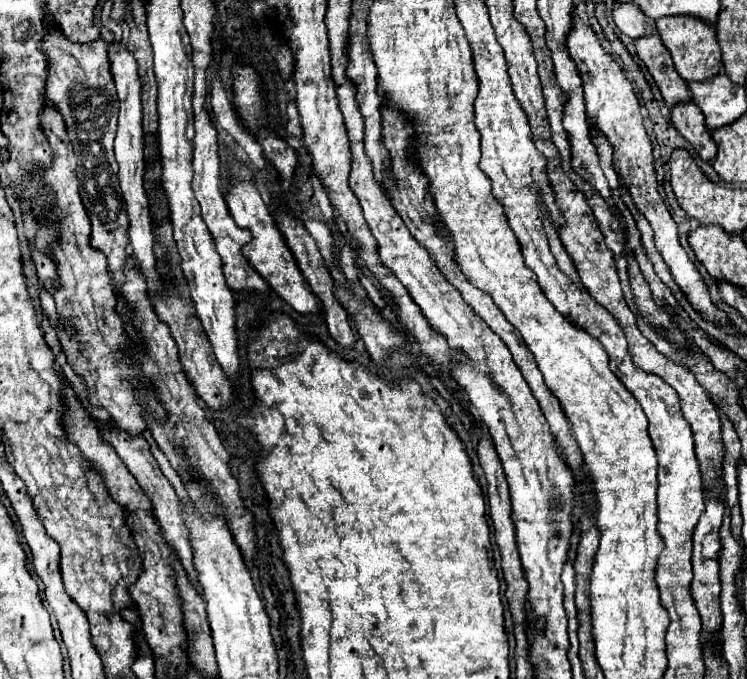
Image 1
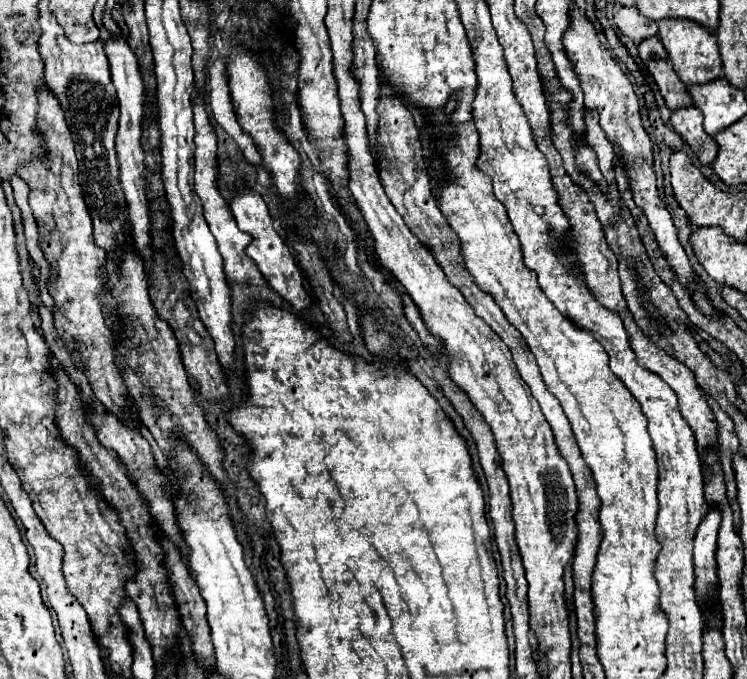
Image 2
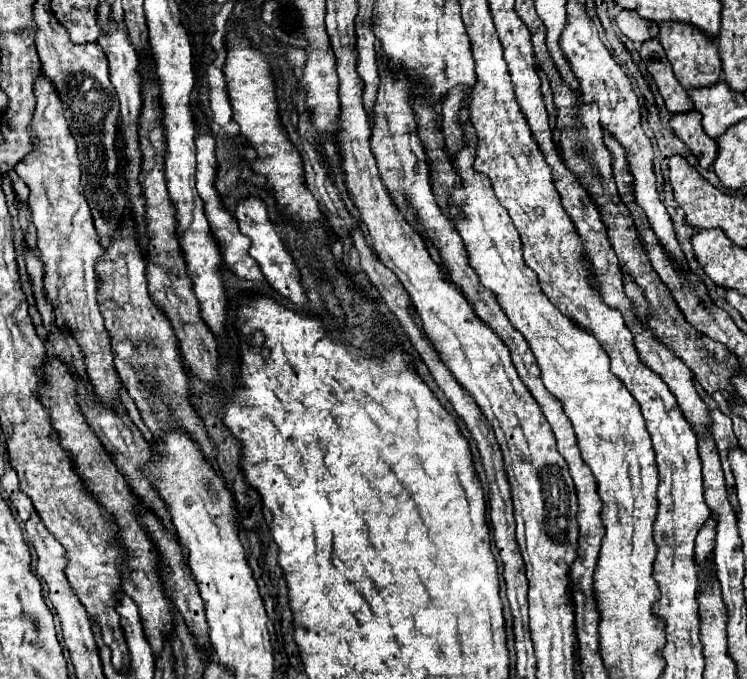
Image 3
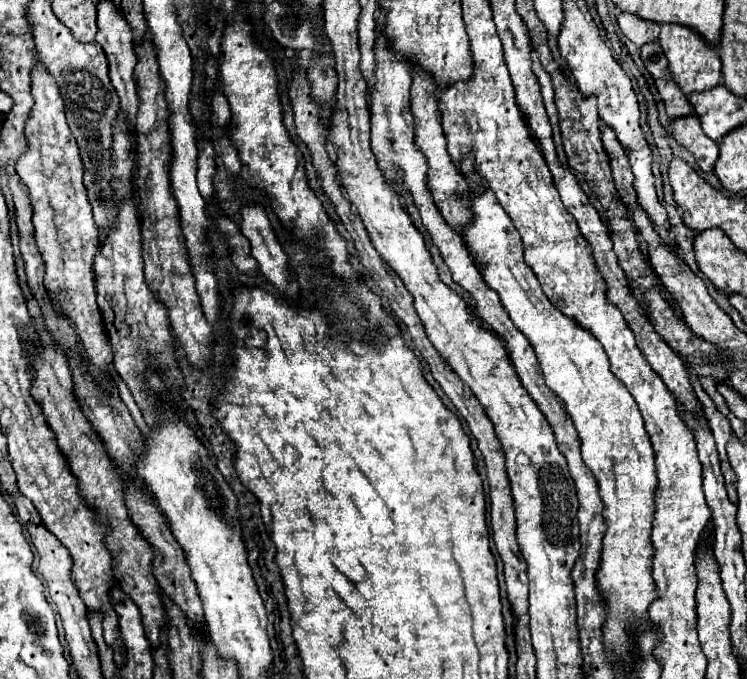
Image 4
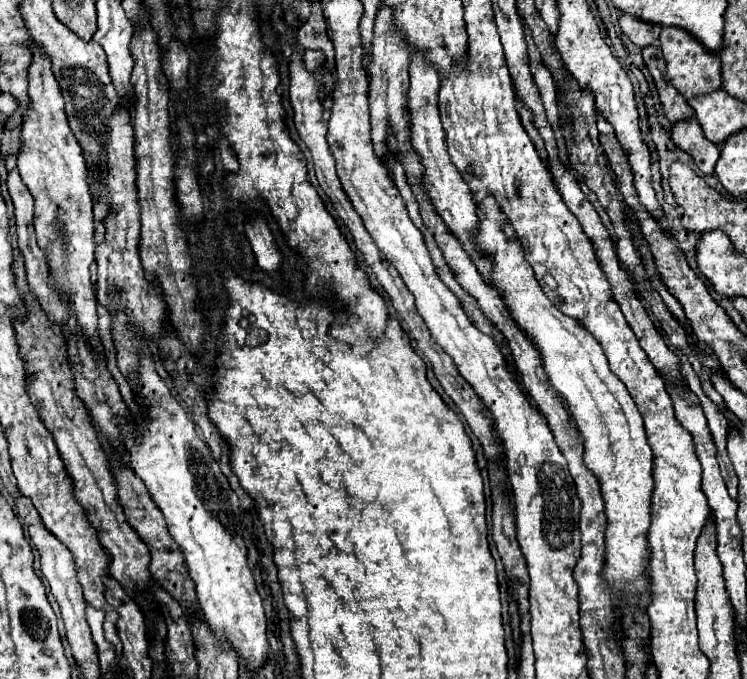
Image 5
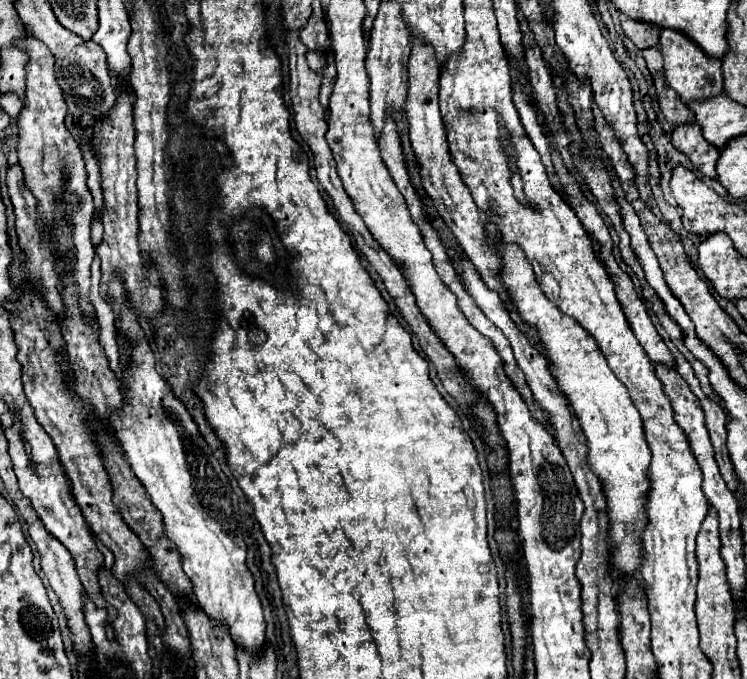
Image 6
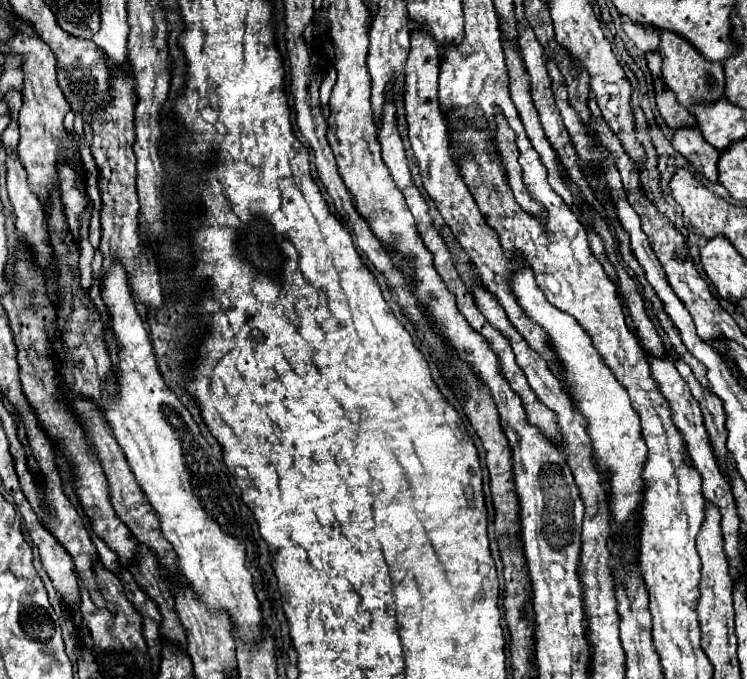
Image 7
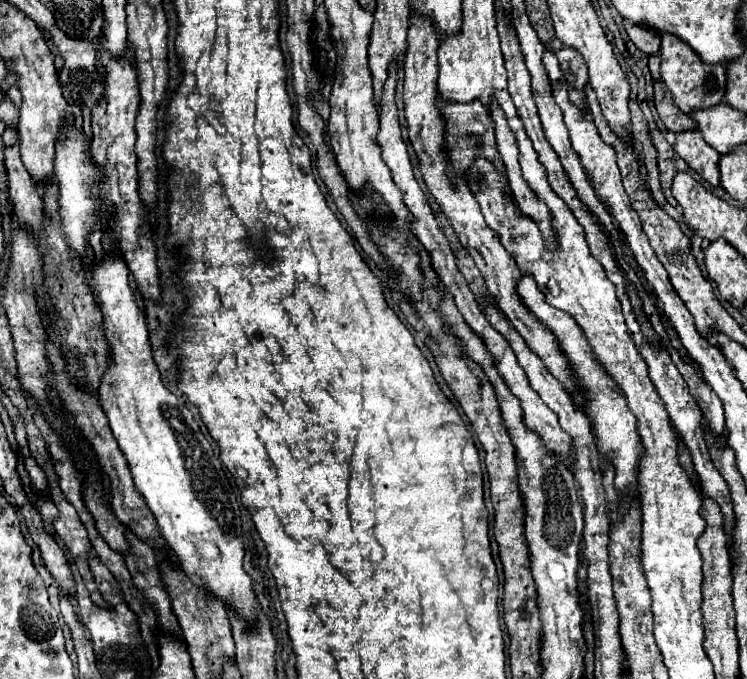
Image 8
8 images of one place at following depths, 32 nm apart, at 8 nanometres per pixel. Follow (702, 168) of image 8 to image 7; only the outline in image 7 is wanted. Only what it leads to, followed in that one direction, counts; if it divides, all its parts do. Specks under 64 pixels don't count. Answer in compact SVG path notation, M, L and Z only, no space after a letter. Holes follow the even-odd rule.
M698 128L676 130L672 146L676 152L680 152L692 164L692 168L698 174L702 174L710 182L718 182L718 156L720 156L720 152L716 148L712 148L700 136Z

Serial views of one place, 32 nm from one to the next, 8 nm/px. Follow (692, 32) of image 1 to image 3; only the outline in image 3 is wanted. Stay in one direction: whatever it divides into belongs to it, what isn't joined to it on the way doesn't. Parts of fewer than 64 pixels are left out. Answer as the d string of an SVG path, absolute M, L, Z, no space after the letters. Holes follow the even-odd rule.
M662 22L658 40L672 64L672 70L678 78L678 82L686 88L706 88L720 80L722 74L722 62L718 56L718 46L714 40L710 40L704 32L694 28L692 24L680 24L680 22Z

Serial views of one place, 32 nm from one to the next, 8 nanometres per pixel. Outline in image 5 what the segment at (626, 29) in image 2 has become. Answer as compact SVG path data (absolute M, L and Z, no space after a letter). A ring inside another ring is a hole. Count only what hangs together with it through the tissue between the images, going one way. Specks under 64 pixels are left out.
M622 14L620 16L620 28L638 48L646 48L646 46L658 42L658 34L660 34L658 24L650 24L650 22L632 18L628 14Z

